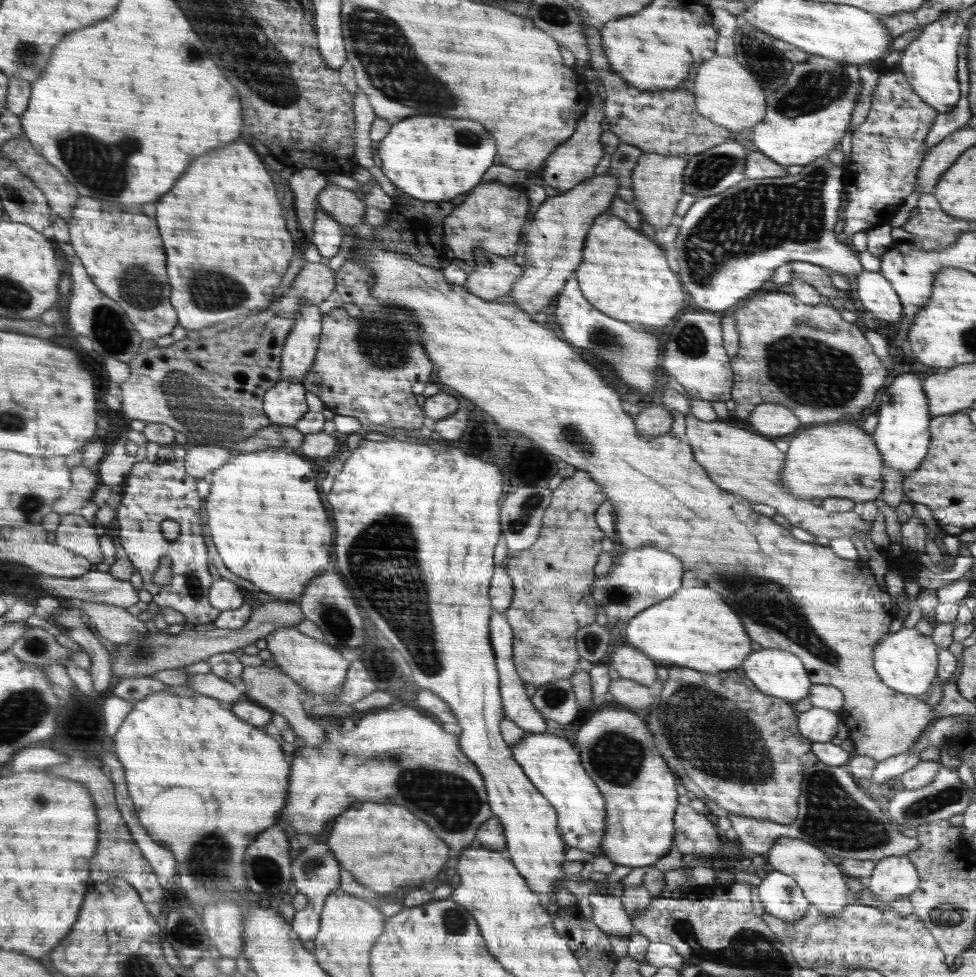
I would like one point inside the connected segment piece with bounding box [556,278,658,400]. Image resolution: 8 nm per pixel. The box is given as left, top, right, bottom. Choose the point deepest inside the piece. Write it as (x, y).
(633, 353)

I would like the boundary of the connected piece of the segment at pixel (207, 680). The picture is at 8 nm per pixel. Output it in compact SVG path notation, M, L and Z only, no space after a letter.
M213 672L194 674L190 675L189 678L190 688L199 694L220 699L227 705L233 705L242 701L242 692L244 689Z

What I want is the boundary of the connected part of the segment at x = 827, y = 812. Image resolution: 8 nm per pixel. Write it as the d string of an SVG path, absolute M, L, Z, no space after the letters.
M818 762L804 769L802 773L801 796L798 799L800 810L797 819L791 824L756 820L730 812L727 812L726 817L731 820L731 828L738 835L741 848L746 848L756 855L766 855L774 846L774 842L781 837L814 844L816 848L825 852L826 856L842 861L854 859L877 862L886 856L902 856L918 849L920 842L916 838L904 836L875 801L875 797L860 792L847 764L827 766Z

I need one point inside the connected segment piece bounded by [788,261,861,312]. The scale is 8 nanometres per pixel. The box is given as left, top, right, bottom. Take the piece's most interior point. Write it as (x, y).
(817, 276)

